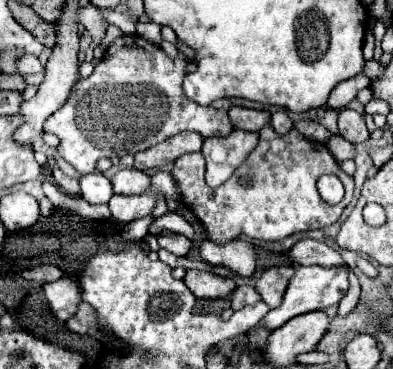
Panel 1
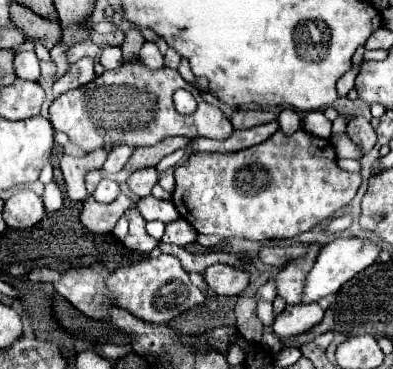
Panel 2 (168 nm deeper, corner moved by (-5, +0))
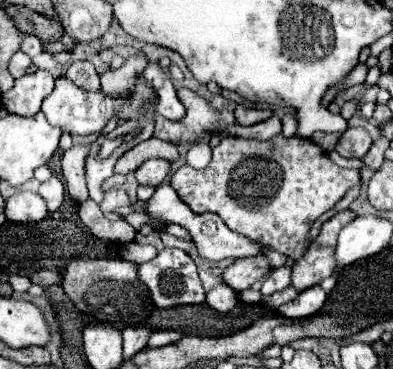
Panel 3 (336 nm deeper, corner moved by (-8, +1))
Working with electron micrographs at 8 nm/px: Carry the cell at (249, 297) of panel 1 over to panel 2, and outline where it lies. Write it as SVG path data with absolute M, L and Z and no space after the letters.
M269 280L267 284L263 284L259 290L257 290L257 300L273 300L277 296L277 290L275 290L275 282Z

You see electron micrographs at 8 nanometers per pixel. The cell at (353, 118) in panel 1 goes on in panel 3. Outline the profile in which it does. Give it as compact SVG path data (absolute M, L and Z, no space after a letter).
M350 127L338 141L336 151L342 157L356 157L362 159L372 147L372 137L364 127Z

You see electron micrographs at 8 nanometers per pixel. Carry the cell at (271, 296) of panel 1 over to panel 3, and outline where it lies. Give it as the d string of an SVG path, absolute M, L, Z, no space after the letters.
M342 211L326 221L320 229L316 241L308 247L306 255L292 265L292 287L296 291L306 291L308 287L316 287L322 279L330 277L334 271L334 247L336 237L344 225L354 219L352 211Z

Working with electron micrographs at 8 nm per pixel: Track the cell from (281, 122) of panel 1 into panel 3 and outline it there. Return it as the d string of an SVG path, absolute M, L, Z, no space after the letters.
M292 113L284 115L284 117L282 117L282 135L284 135L284 137L294 137L294 135L296 135L296 129L298 129L296 117L294 117Z

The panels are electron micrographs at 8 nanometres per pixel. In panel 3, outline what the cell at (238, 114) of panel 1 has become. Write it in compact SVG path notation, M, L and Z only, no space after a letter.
M242 105L236 107L236 123L240 123L240 125L256 125L270 117L272 117L270 109L248 109Z

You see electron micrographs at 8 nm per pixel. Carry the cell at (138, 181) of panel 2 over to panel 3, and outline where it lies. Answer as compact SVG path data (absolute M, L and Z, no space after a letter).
M150 159L144 165L140 165L134 175L136 175L140 185L154 185L154 187L158 187L164 181L164 177L168 175L168 169L170 169L168 161L164 161L164 159Z

